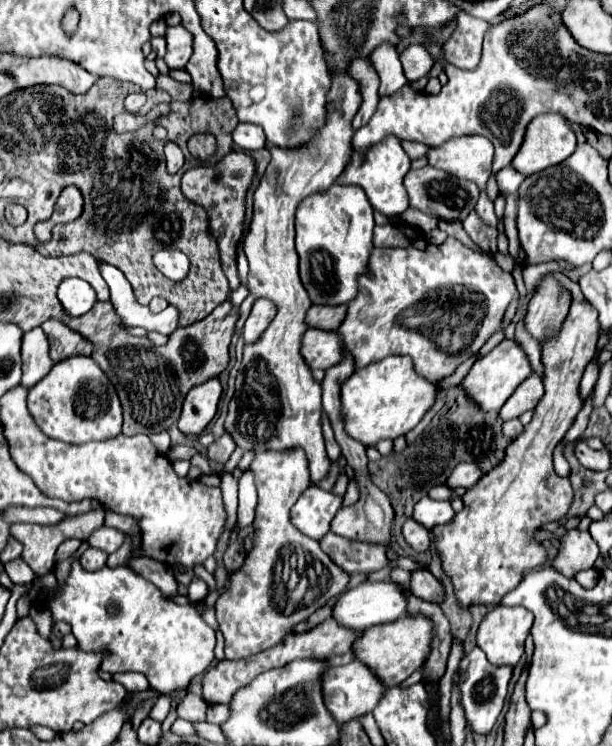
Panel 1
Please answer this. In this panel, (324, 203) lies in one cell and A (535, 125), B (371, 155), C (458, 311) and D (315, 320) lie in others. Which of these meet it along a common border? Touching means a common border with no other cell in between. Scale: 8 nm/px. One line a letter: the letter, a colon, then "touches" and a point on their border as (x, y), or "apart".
A: apart
B: touches (361, 188)
C: touches (361, 274)
D: touches (329, 305)

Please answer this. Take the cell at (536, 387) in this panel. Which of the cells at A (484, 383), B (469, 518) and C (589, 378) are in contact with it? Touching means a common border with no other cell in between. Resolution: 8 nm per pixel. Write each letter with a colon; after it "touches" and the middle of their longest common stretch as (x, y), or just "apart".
A: touches (513, 392)
B: touches (543, 393)
C: apart

